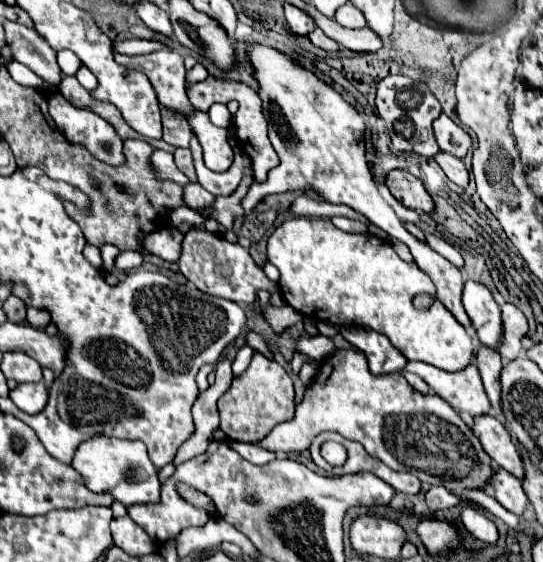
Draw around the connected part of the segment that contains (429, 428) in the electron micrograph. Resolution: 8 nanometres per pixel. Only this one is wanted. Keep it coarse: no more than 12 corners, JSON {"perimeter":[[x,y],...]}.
{"perimeter":[[340,349],[256,445],[336,431],[456,495],[496,465],[438,395]]}

